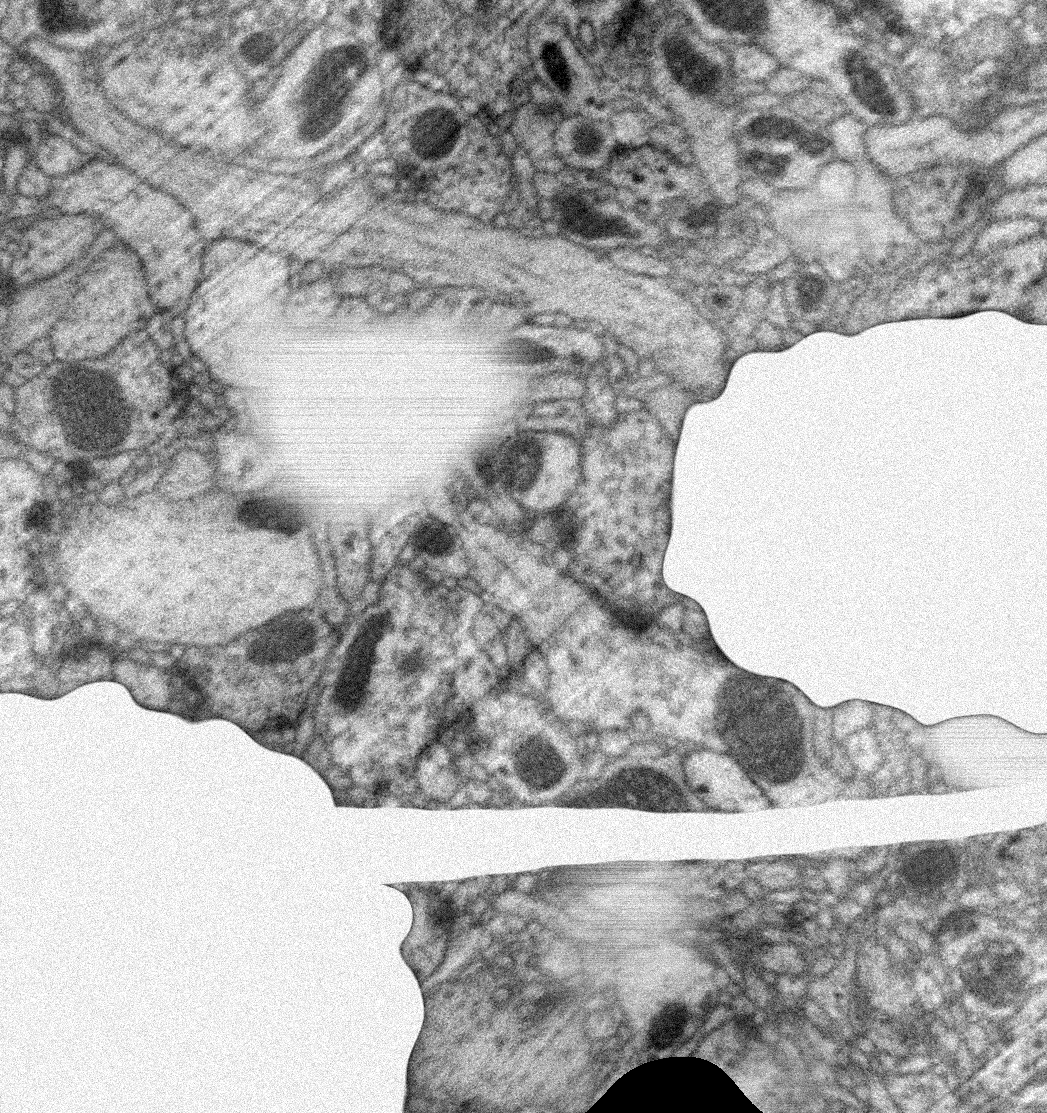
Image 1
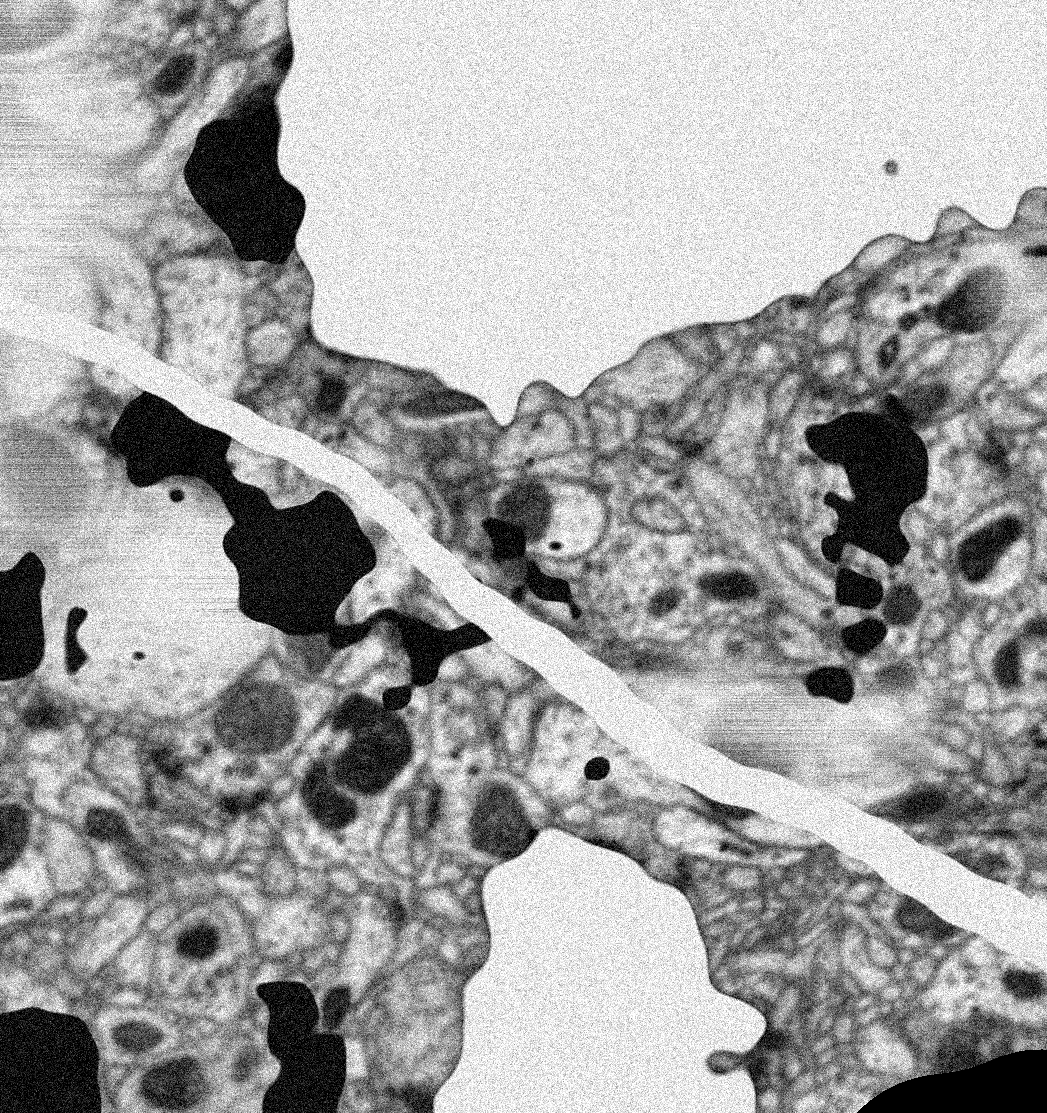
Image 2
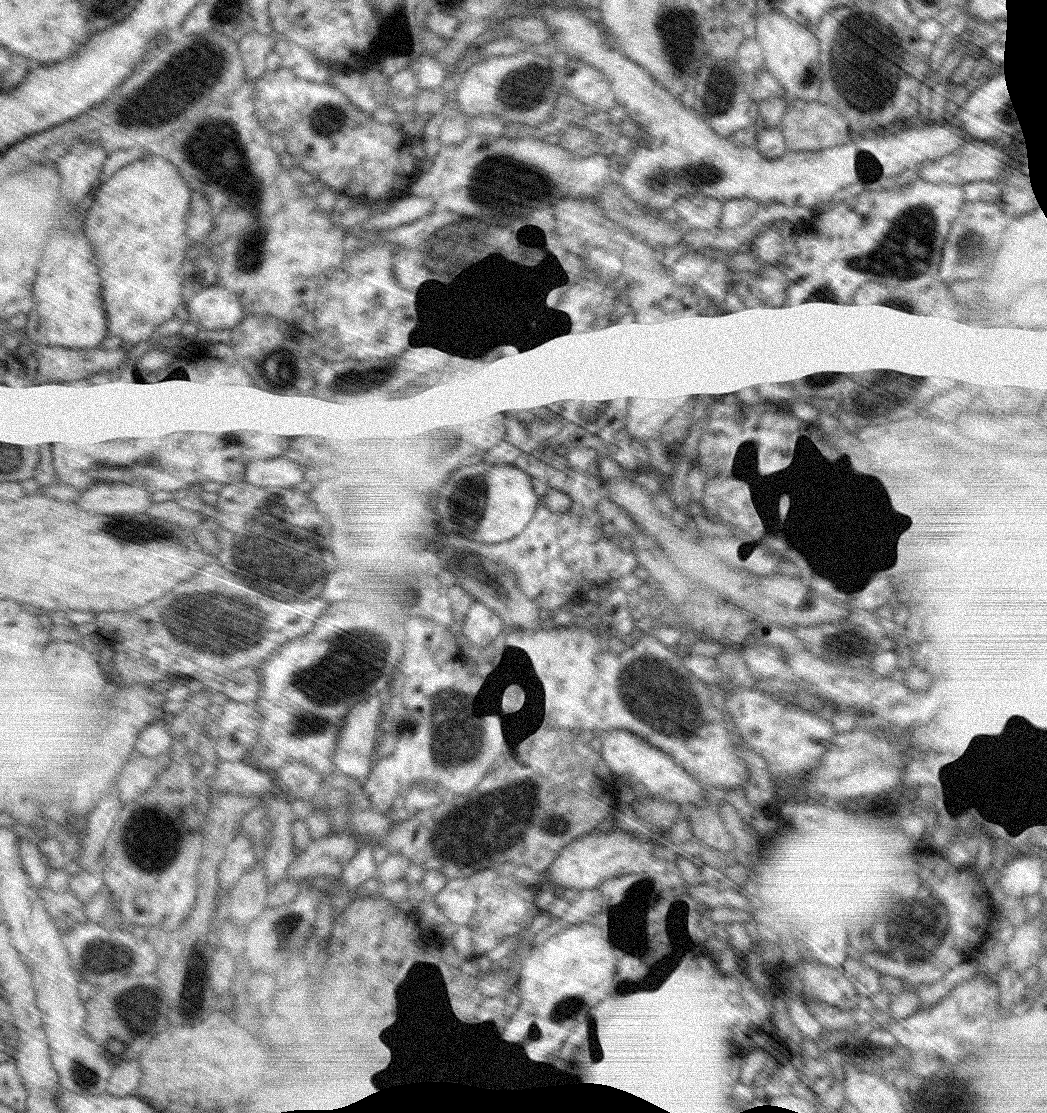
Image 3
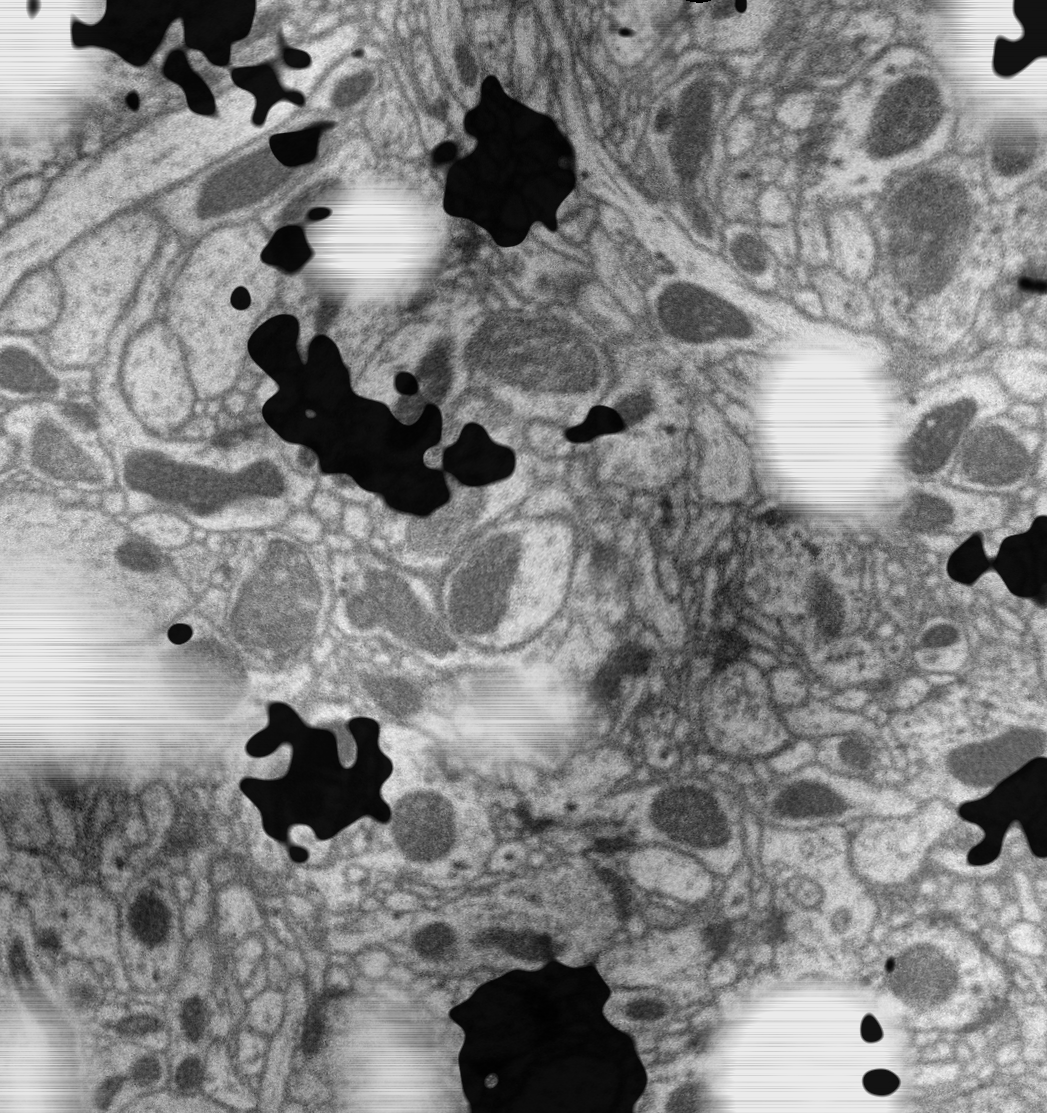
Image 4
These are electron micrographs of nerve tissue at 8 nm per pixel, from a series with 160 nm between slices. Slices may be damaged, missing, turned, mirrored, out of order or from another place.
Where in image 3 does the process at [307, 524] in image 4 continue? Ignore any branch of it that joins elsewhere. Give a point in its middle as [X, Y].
[277, 472]

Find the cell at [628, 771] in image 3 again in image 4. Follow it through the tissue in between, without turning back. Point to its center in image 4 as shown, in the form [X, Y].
[662, 871]

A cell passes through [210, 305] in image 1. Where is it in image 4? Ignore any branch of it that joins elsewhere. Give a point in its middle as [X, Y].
[227, 287]

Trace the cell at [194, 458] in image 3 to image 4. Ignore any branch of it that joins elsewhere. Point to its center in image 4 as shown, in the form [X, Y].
[249, 485]

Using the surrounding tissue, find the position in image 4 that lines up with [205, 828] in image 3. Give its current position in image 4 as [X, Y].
[194, 916]

